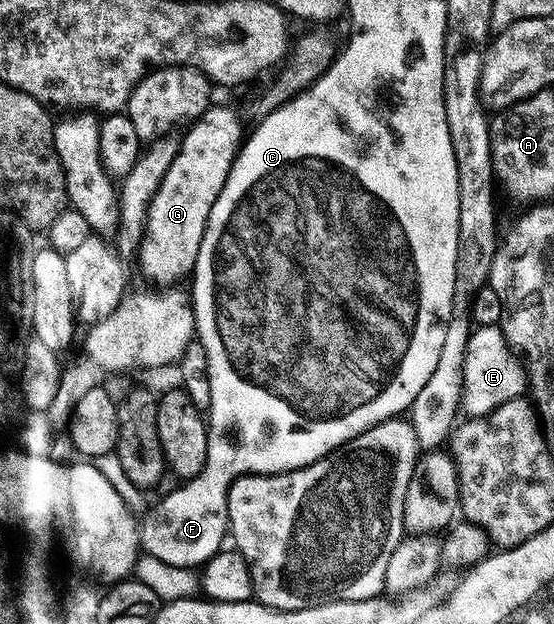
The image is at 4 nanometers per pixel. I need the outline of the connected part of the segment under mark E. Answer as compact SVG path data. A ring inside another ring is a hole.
M498 323L478 325L469 335L468 348L464 356L463 385L460 411L466 417L479 418L489 414L497 406L524 395L529 385L529 372L519 362L506 340L504 327Z

